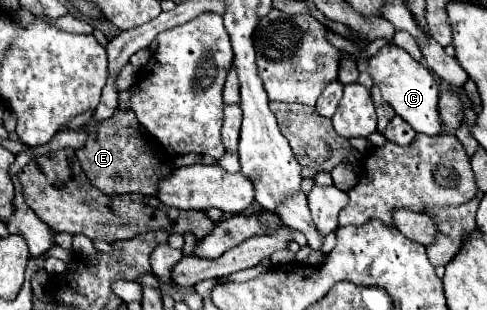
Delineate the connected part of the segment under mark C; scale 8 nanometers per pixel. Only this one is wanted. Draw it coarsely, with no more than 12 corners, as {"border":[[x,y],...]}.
{"border":[[394,43],[366,63],[418,133],[442,133],[432,73]]}

